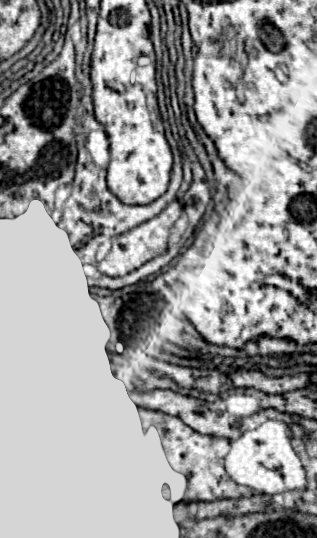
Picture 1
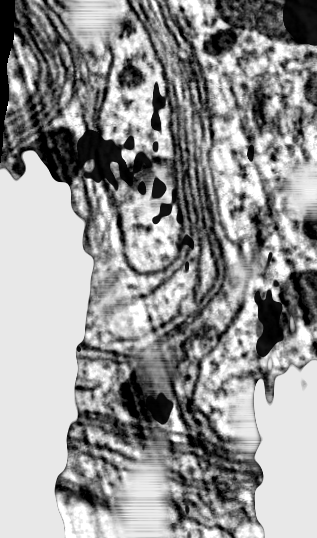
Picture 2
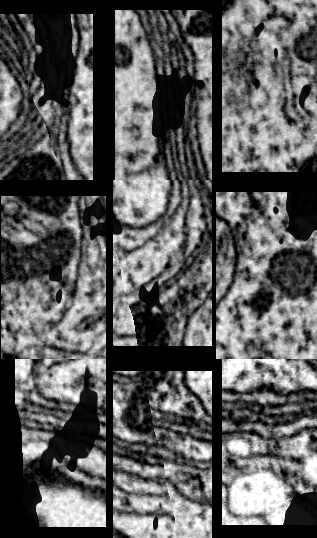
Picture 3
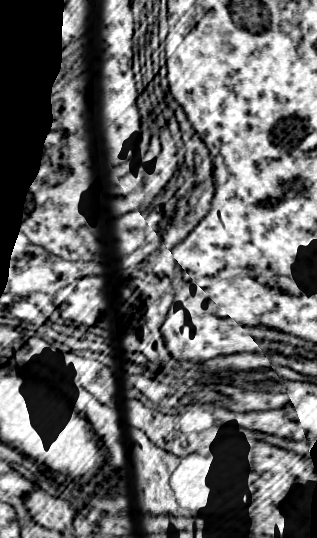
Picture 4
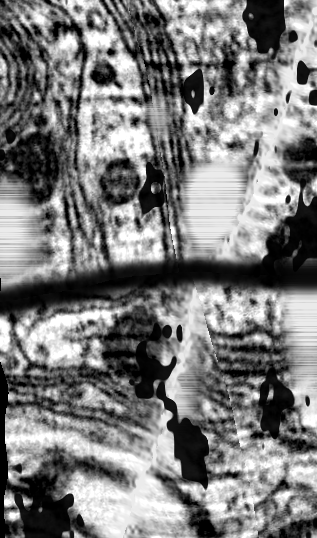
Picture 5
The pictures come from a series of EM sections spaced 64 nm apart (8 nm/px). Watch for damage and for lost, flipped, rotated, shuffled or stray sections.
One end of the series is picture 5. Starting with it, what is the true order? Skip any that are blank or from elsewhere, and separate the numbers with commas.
5, 2, 3, 1, 4

